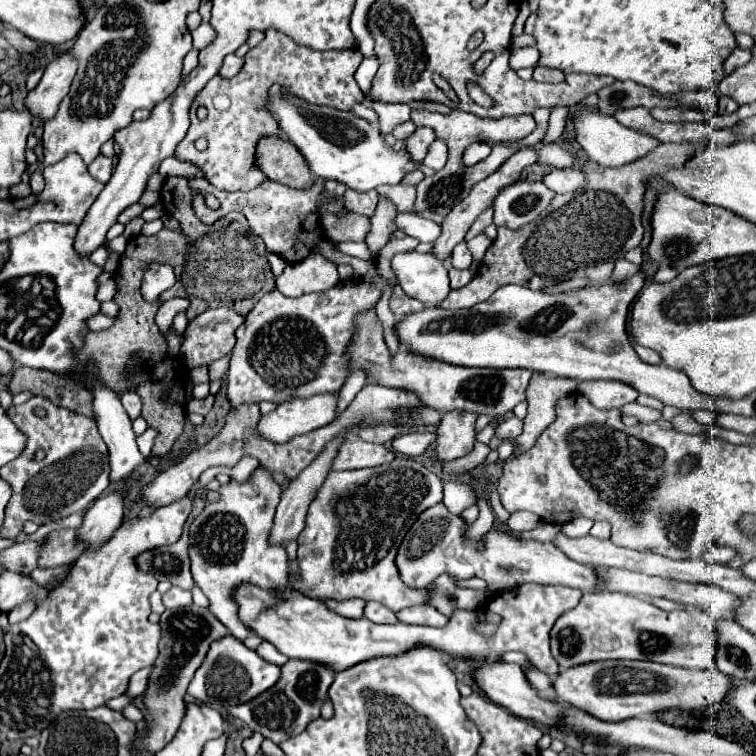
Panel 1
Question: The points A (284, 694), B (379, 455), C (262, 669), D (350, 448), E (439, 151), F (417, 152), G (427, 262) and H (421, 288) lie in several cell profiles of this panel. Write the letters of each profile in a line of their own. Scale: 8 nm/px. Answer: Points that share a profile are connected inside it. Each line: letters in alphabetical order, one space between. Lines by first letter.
A
B D
C
E
F
G H

